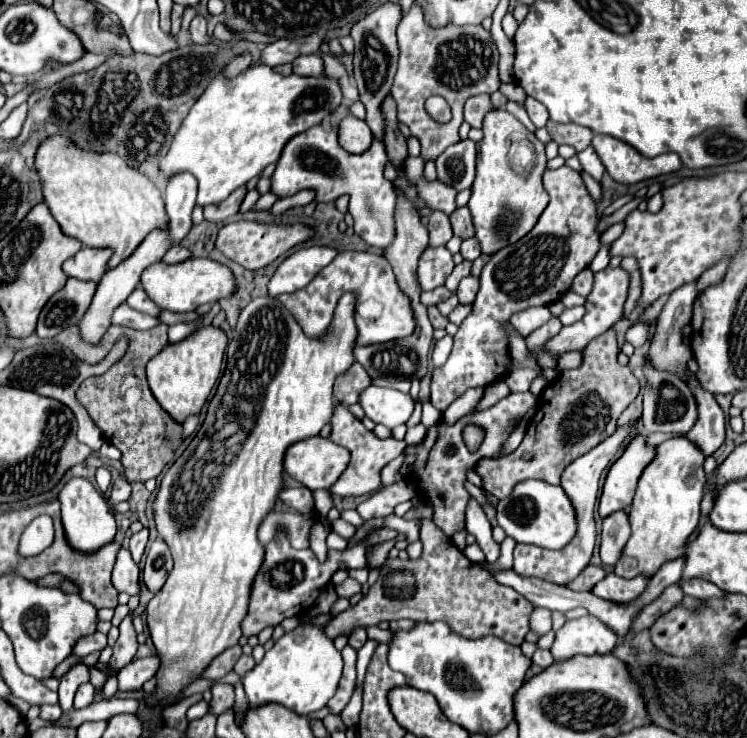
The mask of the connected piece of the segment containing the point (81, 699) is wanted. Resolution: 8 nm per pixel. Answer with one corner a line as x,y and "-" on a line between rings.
86,683
86,685
82,685
82,687
76,691
74,707
76,707
76,709
84,709
84,707
88,707
92,701
94,701
94,685
92,685
92,683

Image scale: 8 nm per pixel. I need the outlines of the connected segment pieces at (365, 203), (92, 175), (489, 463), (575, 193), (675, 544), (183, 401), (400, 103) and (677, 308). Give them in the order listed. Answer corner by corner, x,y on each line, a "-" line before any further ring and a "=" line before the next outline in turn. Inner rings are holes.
320,123
306,133
298,133
284,145
282,155
276,163
276,171
270,177
270,193
274,193
278,199
286,199
298,191
310,189
316,193
314,201
320,203
348,195
350,211
356,221
356,235
360,235
368,245
386,251
394,241
394,209
398,201
394,183
384,177
386,163
388,157
380,141
374,141
364,155
352,155
340,147
336,131
326,131
=
56,135
40,143
34,165
42,181
44,201
50,213
54,215
54,219
60,223
62,231
70,237
76,237
86,247
112,247
114,255
110,259
110,267
116,267
122,259
126,259
152,229
164,227
168,223
164,211
164,199
158,187
148,177
144,177
144,173
132,169
118,153
84,151
72,139
=
612,327
612,331
608,329
596,337
582,351
582,365
578,369
562,371
552,383
546,385
538,397
536,413
528,423
520,447
502,459
482,457
478,461
476,471
484,479
484,491
504,499
512,495
512,489
518,485
518,481
540,479
558,485
564,469
576,457
588,453
616,431
620,413
636,399
640,391
640,383
632,371
618,363
618,353
620,347
=
570,167
554,171
546,169
542,181
550,195
548,207
524,239
500,249
492,255
488,265
484,265
472,313
462,321
454,335
454,347
448,361
432,373
430,401
438,411
446,411
448,405
466,389
478,385
486,387
504,377
510,371
510,357
502,323
506,323
516,311
548,305
560,299
570,289
572,279
592,263
600,249
596,233
596,205
580,173
=
672,437
656,447
656,457
646,465
636,487
630,509
632,537
614,567
616,575
654,575
664,561
676,559
684,553
688,537
700,519
700,501
706,485
706,473
702,469
704,459
706,455
700,453
700,447
692,445
688,437
=
206,325
188,335
178,343
168,343
152,361
146,365
148,385
156,397
156,401
176,419
184,421
192,413
200,413
204,407
214,383
220,375
222,357
228,345
228,337
220,327
=
416,3
398,25
398,49
398,71
390,93
398,107
398,121
406,123
410,133
418,137
424,161
436,159
448,145
460,141
458,127
462,123
464,101
472,95
498,91
498,49
482,25
446,25
432,29
-
432,95
444,97
450,105
452,119
448,123
438,123
428,115
424,103
=
686,283
682,287
678,287
676,291
672,291
668,303
664,305
660,317
658,317
658,323
656,323
656,333
654,333
654,339
650,343
650,359
654,361
654,365
662,371
672,371
674,375
682,377
682,371
686,369
686,363
688,359
692,357
692,351
688,345
682,343
682,329
686,325
690,325
690,319
692,319
692,303
694,299
698,297
698,291
694,287
694,283

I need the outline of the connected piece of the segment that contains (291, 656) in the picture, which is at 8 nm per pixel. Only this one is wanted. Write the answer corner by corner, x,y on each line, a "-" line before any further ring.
298,625
266,651
264,659
242,677
242,685
250,707
278,703
298,715
310,715
332,699
340,675
342,657
340,651
334,649
332,639
324,635
324,627

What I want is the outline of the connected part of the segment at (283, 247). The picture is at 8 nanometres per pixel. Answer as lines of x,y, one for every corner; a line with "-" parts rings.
238,221
238,223
226,223
216,239
216,247
232,261
246,269
260,269
284,255
290,247
304,243
312,237
312,231
304,225
290,225
290,227
280,227
280,225
260,225
254,221

